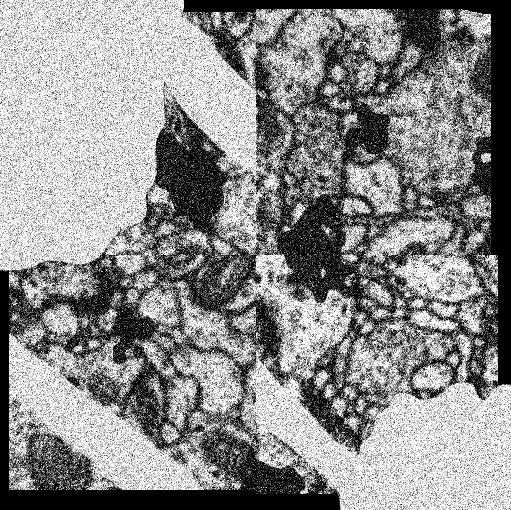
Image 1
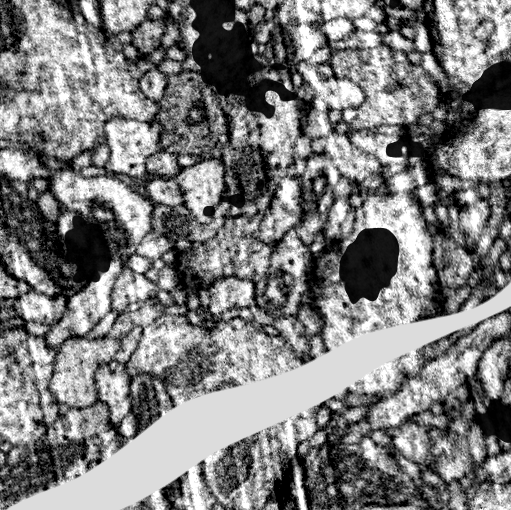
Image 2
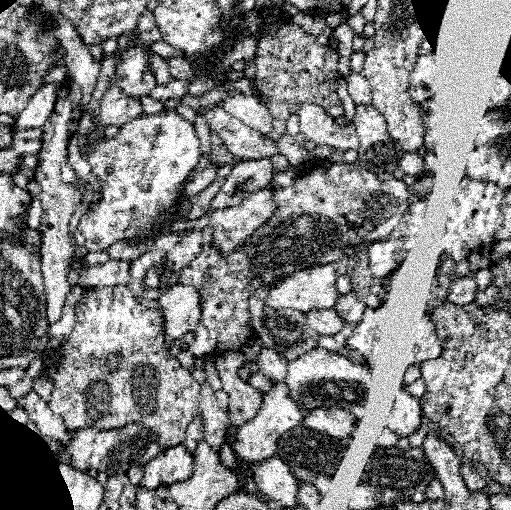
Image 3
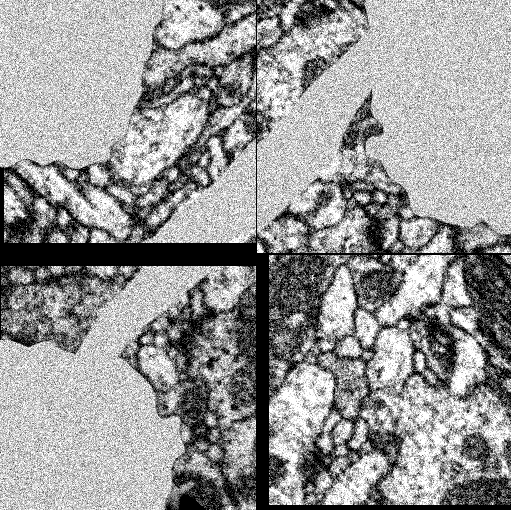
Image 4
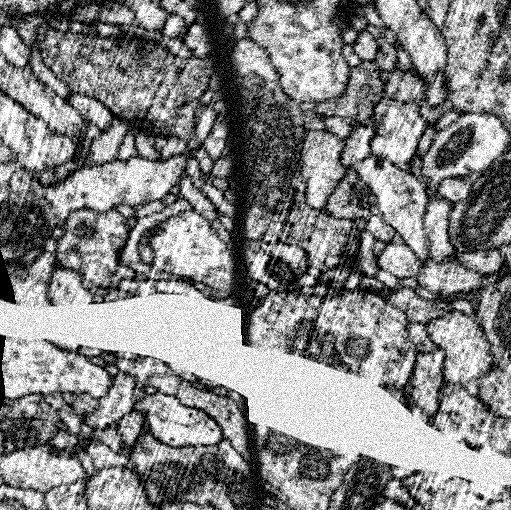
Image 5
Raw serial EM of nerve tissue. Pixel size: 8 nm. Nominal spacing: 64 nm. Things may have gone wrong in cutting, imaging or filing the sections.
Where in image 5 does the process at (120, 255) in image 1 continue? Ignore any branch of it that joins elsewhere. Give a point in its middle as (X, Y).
(379, 228)

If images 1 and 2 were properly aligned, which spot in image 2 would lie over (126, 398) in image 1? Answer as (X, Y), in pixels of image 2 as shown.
(168, 380)

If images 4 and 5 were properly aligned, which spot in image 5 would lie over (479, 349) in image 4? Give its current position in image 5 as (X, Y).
(483, 164)

